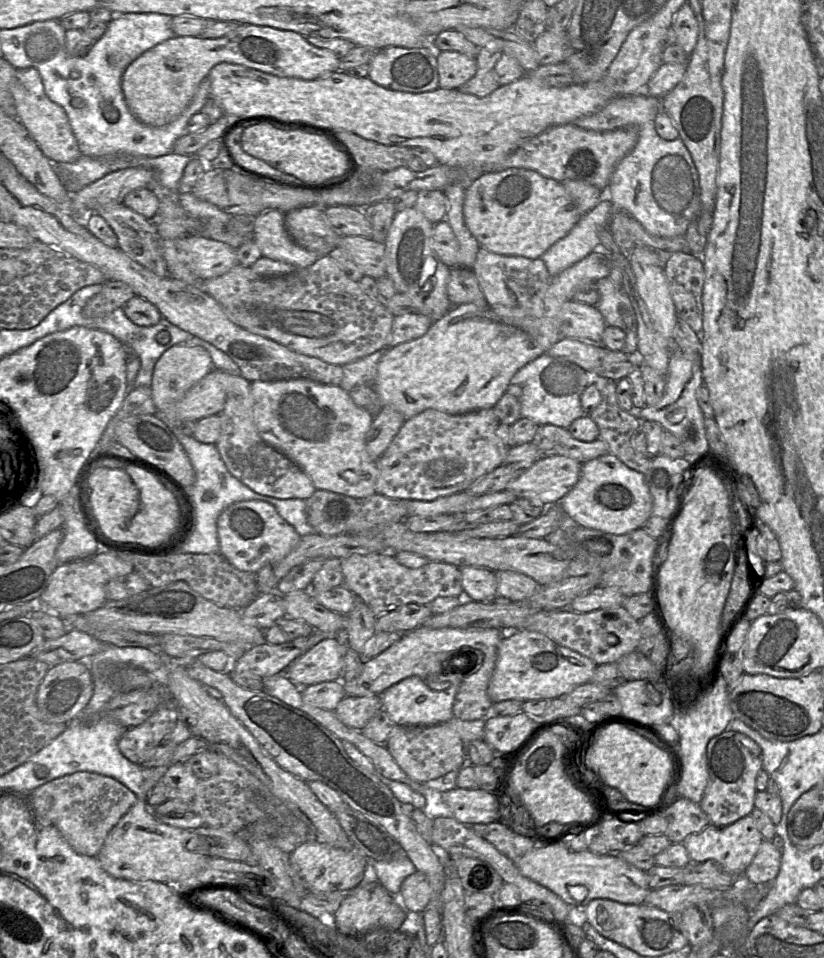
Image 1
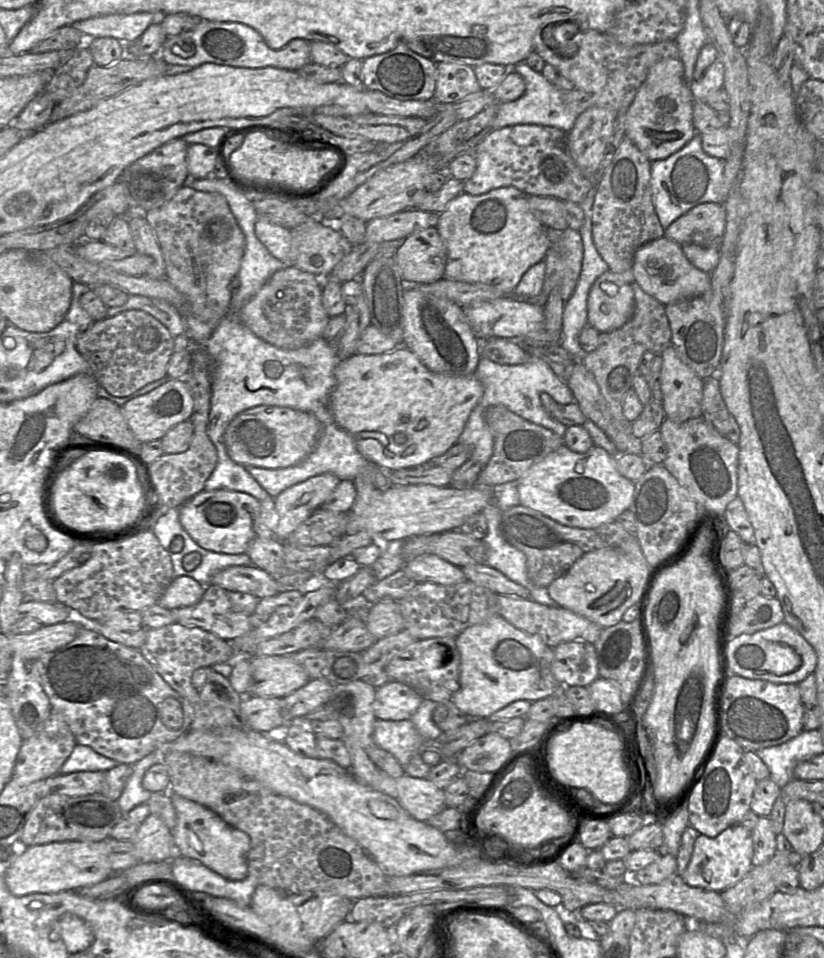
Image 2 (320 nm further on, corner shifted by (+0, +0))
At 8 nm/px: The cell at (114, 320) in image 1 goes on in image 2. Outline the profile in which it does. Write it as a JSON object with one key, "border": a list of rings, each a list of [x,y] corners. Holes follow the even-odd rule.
{"border":[[[130,295],[127,302],[122,306],[108,307],[107,316],[116,316],[121,312],[131,309],[142,310],[152,315],[158,319],[175,338],[187,332],[185,320],[177,308],[169,302],[158,298]]]}

